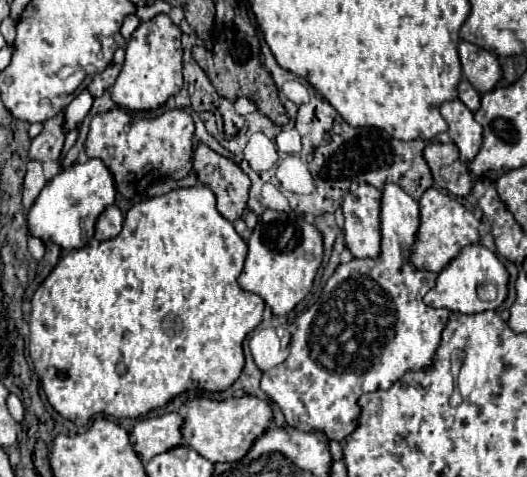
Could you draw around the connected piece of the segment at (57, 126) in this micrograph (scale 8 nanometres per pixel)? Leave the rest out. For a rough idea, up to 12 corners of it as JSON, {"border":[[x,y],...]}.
{"border":[[64,115],[44,123],[32,139],[30,161],[60,159]]}

